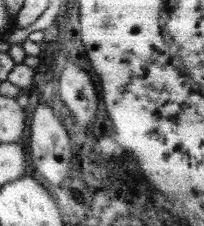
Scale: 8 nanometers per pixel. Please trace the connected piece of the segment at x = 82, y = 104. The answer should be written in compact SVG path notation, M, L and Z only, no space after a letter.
M66 61L62 75L58 79L58 93L60 101L74 113L76 121L82 125L90 125L90 121L96 115L98 105L98 93L94 89L94 83L88 75L88 71L80 69L76 63Z

